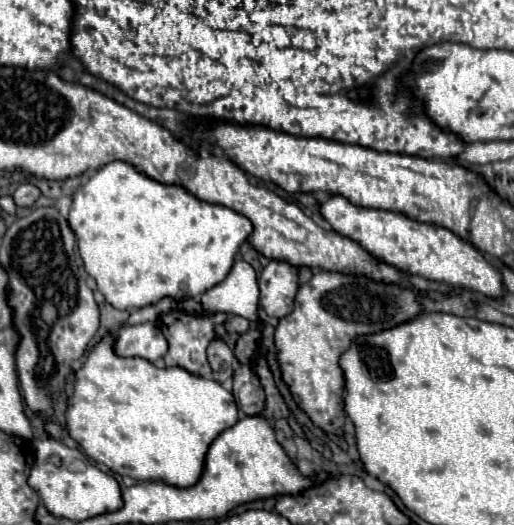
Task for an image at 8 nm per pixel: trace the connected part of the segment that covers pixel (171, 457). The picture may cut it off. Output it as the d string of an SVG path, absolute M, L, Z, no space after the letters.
M105 332L89 350L83 366L73 374L73 394L65 408L69 436L91 460L105 464L115 474L127 474L135 480L163 480L179 488L193 486L201 476L209 444L239 420L233 394L219 382L193 376L183 368L157 368L143 358L123 358L115 354L115 342L117 336Z

